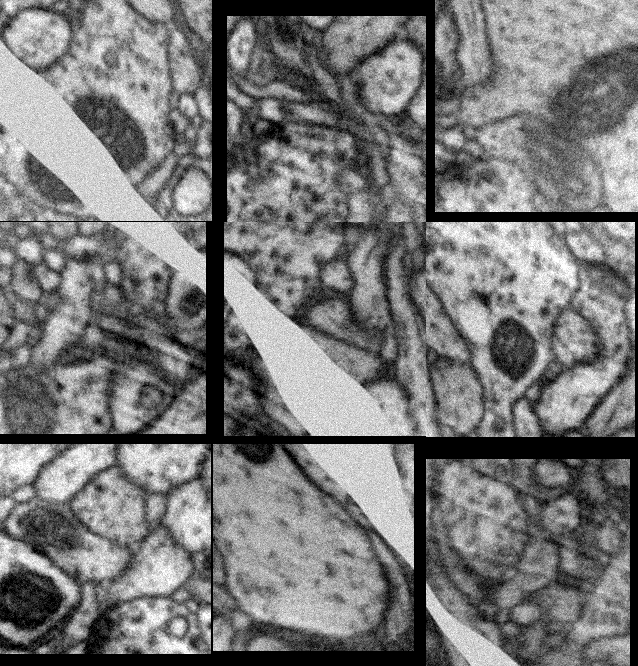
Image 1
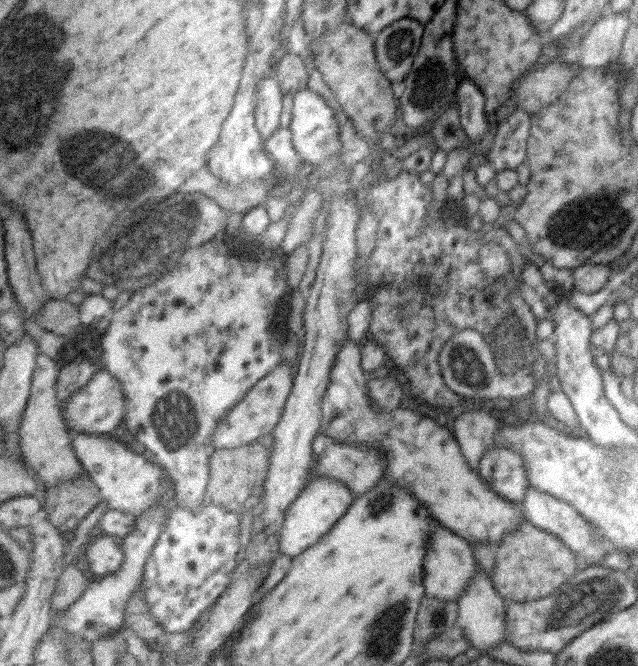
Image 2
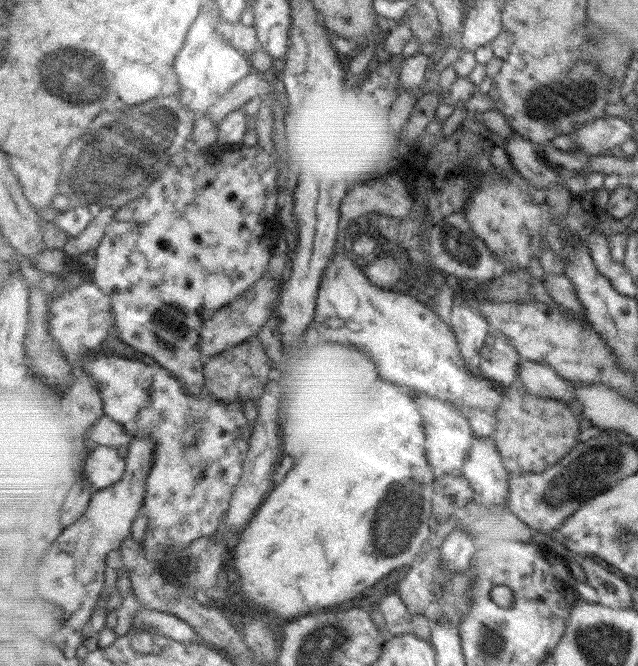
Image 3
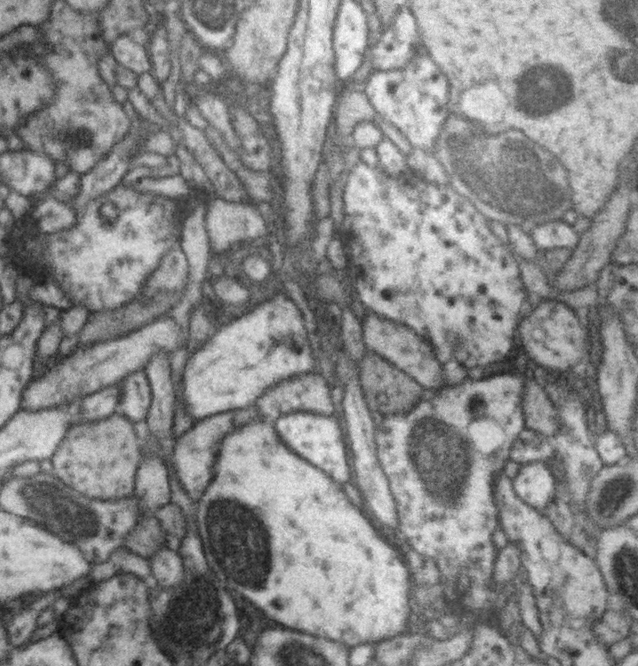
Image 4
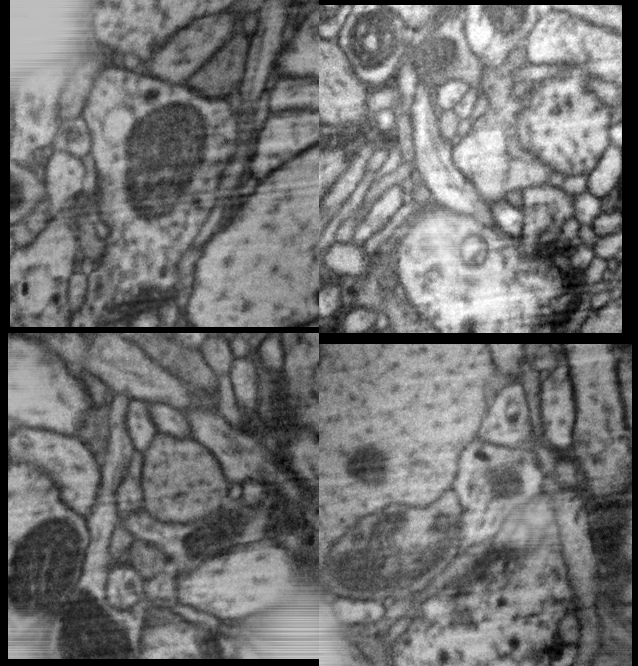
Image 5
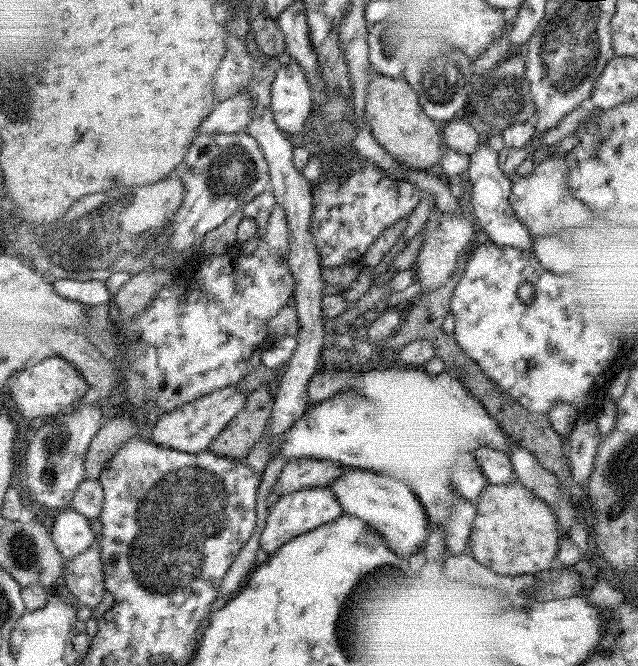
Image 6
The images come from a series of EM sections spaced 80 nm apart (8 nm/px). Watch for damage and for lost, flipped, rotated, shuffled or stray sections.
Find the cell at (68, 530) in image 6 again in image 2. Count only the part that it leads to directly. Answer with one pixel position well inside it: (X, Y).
(104, 559)

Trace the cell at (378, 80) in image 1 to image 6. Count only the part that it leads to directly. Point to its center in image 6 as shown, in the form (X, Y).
(293, 98)

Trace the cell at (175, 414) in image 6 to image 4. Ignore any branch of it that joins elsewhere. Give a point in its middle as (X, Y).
(395, 344)

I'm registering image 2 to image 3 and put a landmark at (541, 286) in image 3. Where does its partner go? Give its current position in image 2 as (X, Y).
(548, 413)

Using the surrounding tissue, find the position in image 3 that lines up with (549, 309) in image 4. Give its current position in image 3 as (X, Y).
(75, 296)

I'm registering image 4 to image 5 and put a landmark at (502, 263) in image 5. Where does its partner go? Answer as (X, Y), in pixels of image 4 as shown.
(78, 226)

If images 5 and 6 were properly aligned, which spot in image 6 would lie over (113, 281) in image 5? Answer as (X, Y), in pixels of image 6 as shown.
(121, 645)

